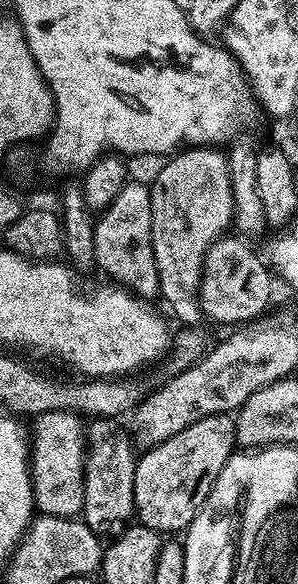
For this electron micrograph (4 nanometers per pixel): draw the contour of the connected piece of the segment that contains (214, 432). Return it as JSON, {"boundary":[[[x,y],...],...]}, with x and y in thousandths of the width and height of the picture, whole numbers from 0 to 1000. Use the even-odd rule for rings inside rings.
{"boundary":[[[768,707],[691,711],[594,740],[591,745],[577,745],[557,757],[500,769],[483,784],[460,786],[453,801],[450,872],[460,892],[497,906],[527,908],[557,918],[581,916],[570,914],[581,908],[621,909],[691,865],[752,795],[768,788],[772,779],[789,776],[789,771],[785,716]]]}

